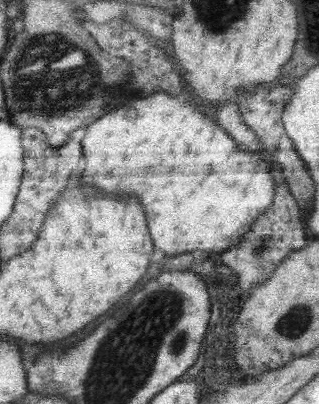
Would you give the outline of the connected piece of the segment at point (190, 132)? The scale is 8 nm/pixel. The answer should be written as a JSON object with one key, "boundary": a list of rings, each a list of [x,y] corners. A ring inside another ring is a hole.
{"boundary":[[[168,92],[128,100],[122,107],[90,123],[83,145],[86,166],[80,174],[82,183],[92,184],[106,194],[140,198],[148,214],[152,240],[168,256],[192,250],[223,253],[239,245],[241,238],[252,232],[258,213],[270,206],[280,180],[277,167],[266,161],[262,153],[243,150],[217,120],[197,109],[194,101],[179,100]]]}

